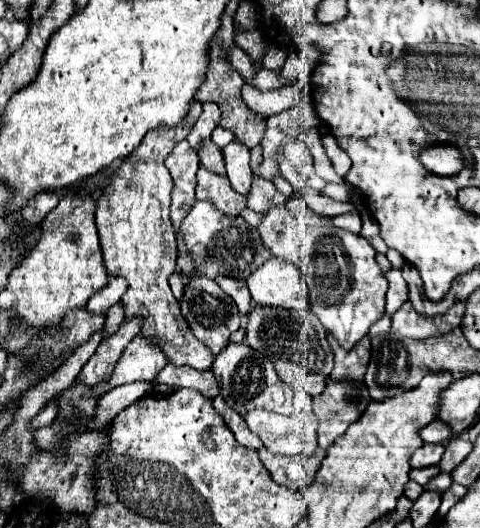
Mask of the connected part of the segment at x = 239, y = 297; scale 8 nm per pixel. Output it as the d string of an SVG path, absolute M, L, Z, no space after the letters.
M217 275L215 283L227 293L233 297L233 301L237 303L239 311L245 315L249 309L251 309L251 295L249 295L249 289L245 285L245 281L239 281L239 279L229 279L229 277L223 277L223 275Z

